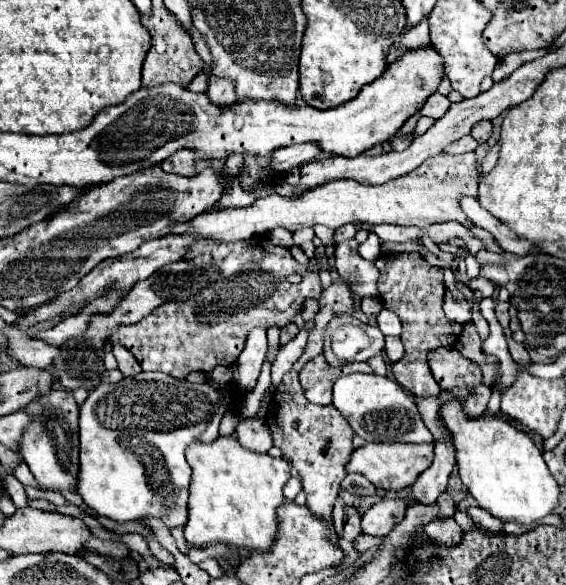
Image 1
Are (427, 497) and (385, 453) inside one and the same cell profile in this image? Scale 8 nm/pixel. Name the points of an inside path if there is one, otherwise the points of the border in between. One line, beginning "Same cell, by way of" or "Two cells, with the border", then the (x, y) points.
Two cells, with the border (411, 486), (433, 463), (434, 443)

